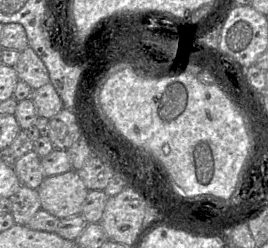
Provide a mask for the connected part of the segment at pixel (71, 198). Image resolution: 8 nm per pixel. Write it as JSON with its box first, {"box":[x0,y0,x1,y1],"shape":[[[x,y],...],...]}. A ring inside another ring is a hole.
{"box":[36,170,89,219],"shape":[[[75,170],[45,177],[36,190],[41,209],[59,219],[80,215],[89,191]]]}

